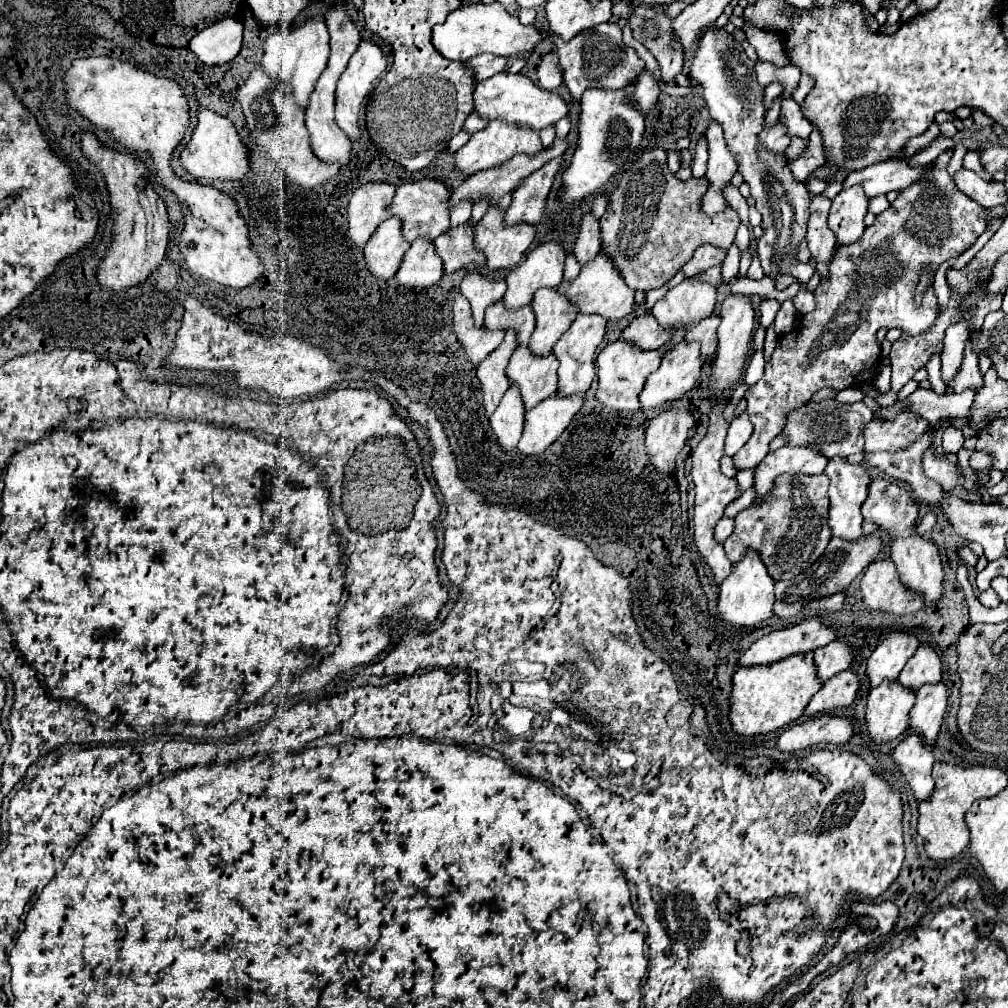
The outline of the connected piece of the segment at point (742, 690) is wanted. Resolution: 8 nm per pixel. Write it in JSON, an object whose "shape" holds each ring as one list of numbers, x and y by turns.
{"shape":[[798,654,780,660,770,666,750,666,738,668,732,676,730,692,730,724,738,736,758,736,768,734,778,728,788,726,798,720,808,706,814,692,822,686,816,678,816,666,812,654]]}

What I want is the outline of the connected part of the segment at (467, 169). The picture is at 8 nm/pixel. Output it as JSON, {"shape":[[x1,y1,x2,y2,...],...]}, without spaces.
{"shape":[[492,120,484,130,476,132,470,136,470,140,456,152,456,172,462,174,462,176,474,176,482,170,488,170,488,168,494,168,494,166,500,166,504,162,508,162,512,156,516,154,526,154,526,156,536,156,540,150,542,150,542,142,538,138,538,132,530,130,530,128,516,128,516,126,510,126,506,122,500,122,500,120]]}

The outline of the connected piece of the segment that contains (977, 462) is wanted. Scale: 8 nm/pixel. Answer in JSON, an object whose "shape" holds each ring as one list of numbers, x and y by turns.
{"shape":[[972,452,968,464,970,464,970,468,974,468,974,470,990,468,990,466,992,466,992,456,988,456,988,452]]}

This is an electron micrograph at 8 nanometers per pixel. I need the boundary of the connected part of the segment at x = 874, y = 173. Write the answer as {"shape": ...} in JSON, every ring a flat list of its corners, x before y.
{"shape":[[888,160,880,162,874,166,868,166,860,172,852,172,844,180,844,188,850,188,852,184,860,184,866,192,866,196,878,196,878,194,888,194,890,190,900,190,906,188,908,184,916,180,924,180,926,166,922,168,910,168,906,160]]}

